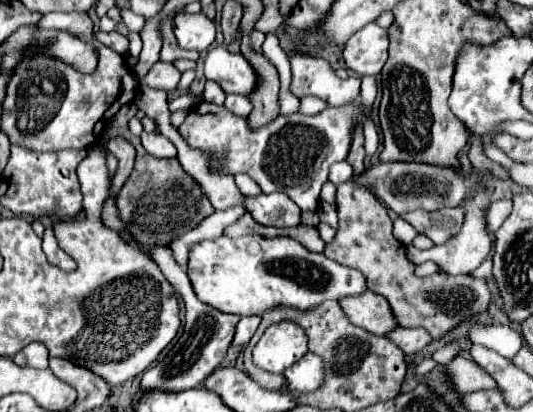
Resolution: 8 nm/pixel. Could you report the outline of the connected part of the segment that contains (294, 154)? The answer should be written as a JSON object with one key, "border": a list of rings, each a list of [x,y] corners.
{"border":[[[201,102],[189,110],[185,122],[177,130],[191,148],[211,156],[211,170],[217,170],[219,156],[223,156],[223,172],[247,172],[265,194],[285,192],[301,210],[317,210],[319,192],[329,178],[331,164],[347,158],[355,126],[363,126],[369,118],[361,102],[351,102],[339,108],[325,108],[313,116],[299,112],[291,116],[279,114],[265,126],[249,128],[247,118],[231,114],[225,106]]]}

